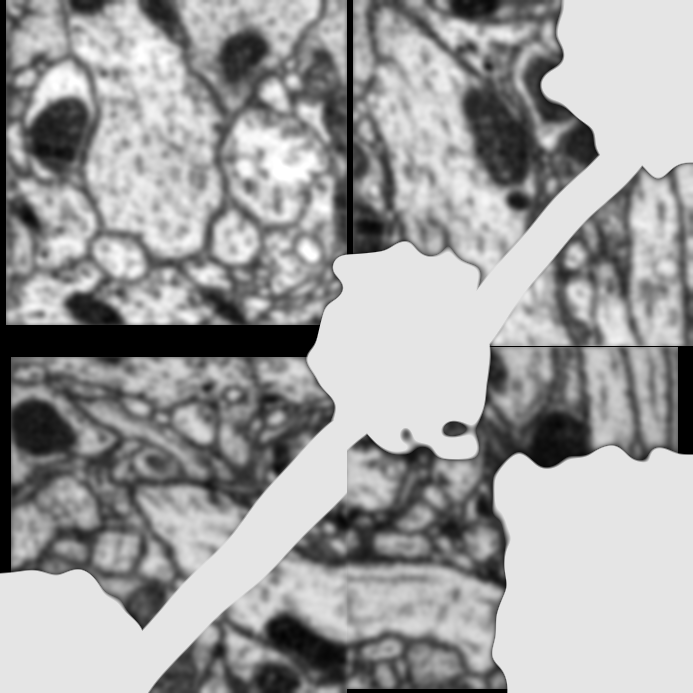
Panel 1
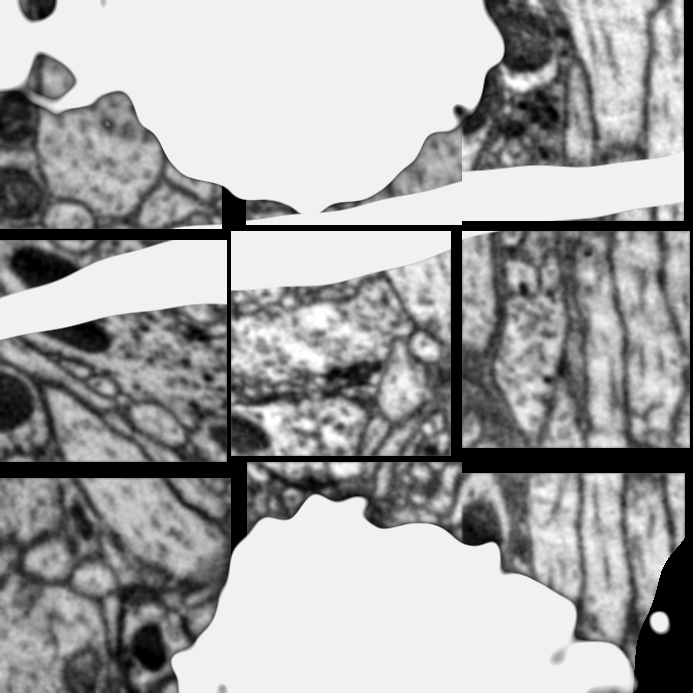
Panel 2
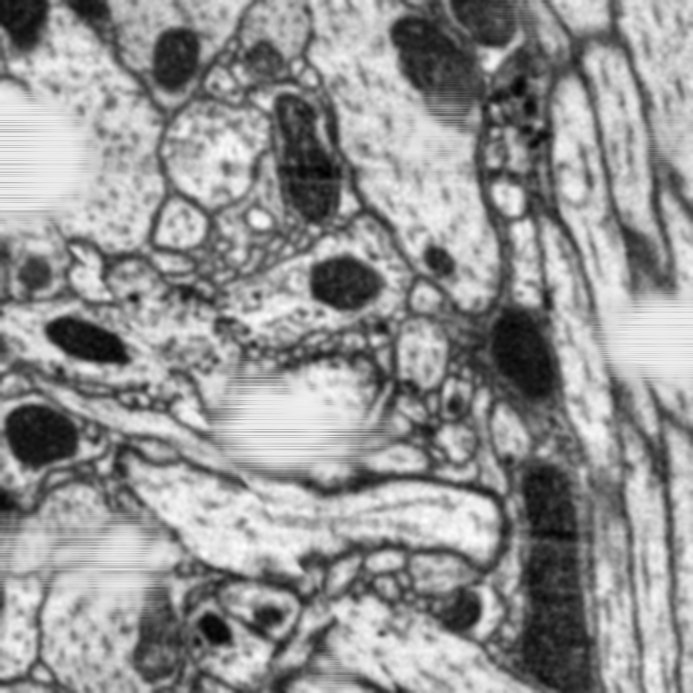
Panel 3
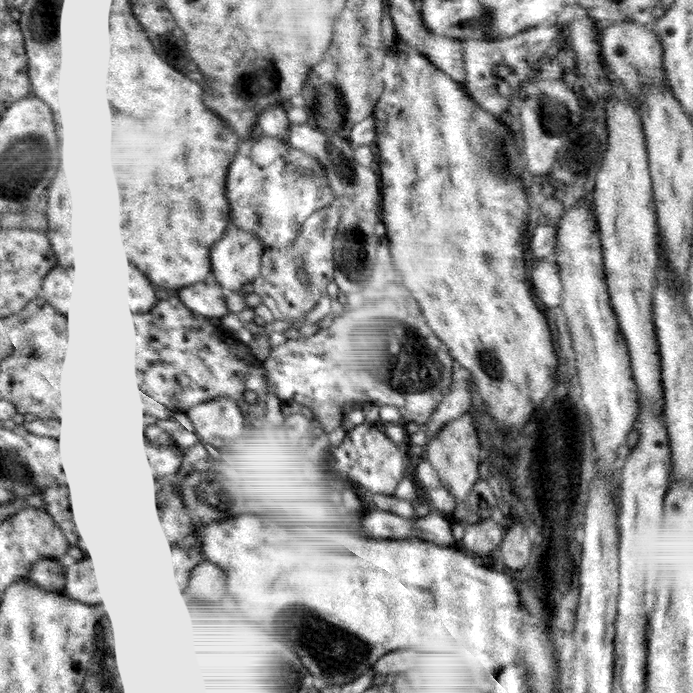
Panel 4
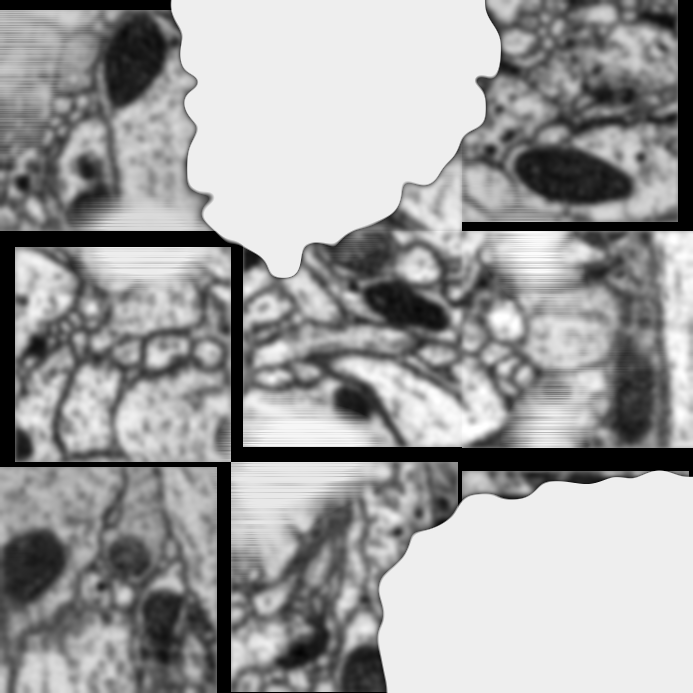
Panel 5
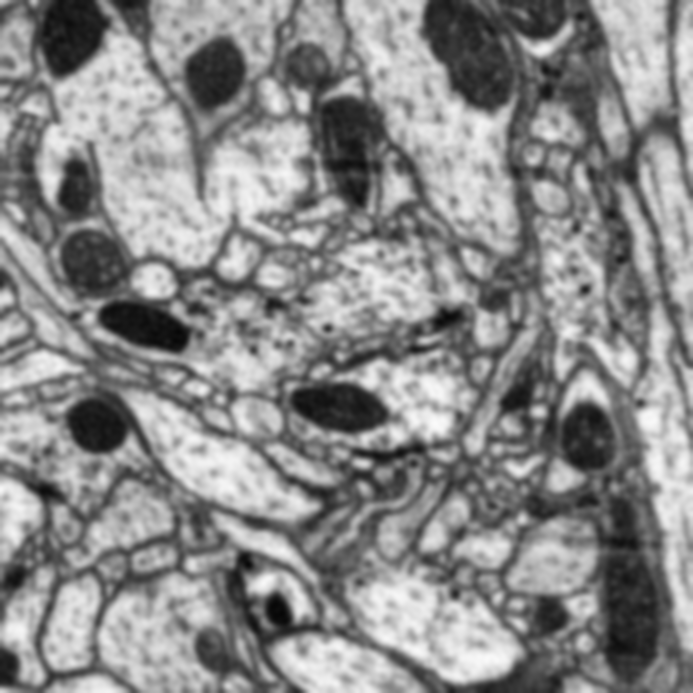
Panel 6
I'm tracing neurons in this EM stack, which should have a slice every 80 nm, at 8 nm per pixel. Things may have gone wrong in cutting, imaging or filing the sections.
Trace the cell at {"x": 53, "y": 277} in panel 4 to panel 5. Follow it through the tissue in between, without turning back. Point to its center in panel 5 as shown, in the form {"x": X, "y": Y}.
{"x": 420, "y": 266}

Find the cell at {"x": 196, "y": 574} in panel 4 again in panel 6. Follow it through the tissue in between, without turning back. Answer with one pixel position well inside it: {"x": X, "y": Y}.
{"x": 198, "y": 563}

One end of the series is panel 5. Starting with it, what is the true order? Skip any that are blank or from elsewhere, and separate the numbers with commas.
5, 6, 2, 3, 1, 4

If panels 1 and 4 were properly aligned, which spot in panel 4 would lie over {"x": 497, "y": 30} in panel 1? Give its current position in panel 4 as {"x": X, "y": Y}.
{"x": 499, "y": 49}

